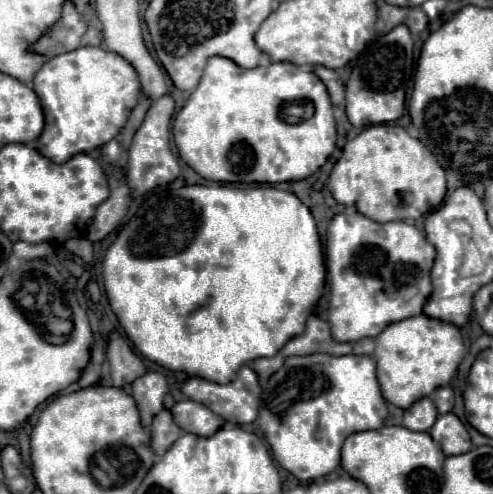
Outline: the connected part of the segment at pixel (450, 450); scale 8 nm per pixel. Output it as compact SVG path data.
M454 413L440 415L430 429L430 437L442 447L444 455L462 455L464 451L472 449L470 435L462 421Z

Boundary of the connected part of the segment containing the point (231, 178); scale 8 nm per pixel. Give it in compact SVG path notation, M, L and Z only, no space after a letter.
M226 57L206 63L200 85L174 119L178 155L200 177L222 183L282 183L300 181L318 171L336 149L336 125L326 85L312 73L292 63L242 69Z

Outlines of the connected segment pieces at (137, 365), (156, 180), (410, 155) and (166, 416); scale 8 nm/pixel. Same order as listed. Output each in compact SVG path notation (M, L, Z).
M112 333L112 337L110 337L110 343L108 343L108 363L110 363L114 387L130 385L138 377L146 375L146 367L144 367L140 355L136 355L130 349L128 341L122 339L118 333Z
M162 95L158 101L154 101L150 105L150 109L144 117L144 123L140 125L140 129L134 135L132 147L128 151L128 165L126 165L128 183L134 189L134 197L138 197L144 191L150 191L158 185L172 183L180 173L178 159L170 151L170 121L172 121L172 115L174 115L174 99L170 95Z
M372 125L352 141L348 141L346 147L342 149L342 157L338 159L338 163L330 173L328 185L338 203L354 205L362 215L378 223L396 221L396 219L402 219L402 221L418 219L434 211L446 195L444 169L434 159L434 155L418 139L410 137L406 129L402 129L400 125Z
M162 409L160 415L156 415L156 419L150 425L150 435L152 435L152 451L156 455L164 455L170 449L170 445L182 435L182 431L172 421L170 411Z

